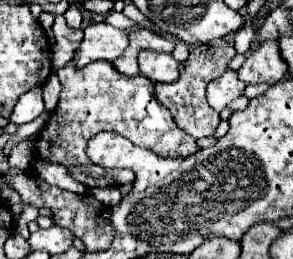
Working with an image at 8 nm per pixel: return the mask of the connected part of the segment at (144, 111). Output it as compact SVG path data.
M69 62L65 68L57 70L57 76L63 86L59 104L49 116L45 128L35 136L35 154L45 162L63 164L69 174L85 188L121 186L135 180L135 174L131 170L99 168L87 160L87 140L91 140L91 136L97 132L111 130L123 134L133 144L143 146L163 158L183 158L199 150L193 136L187 136L187 132L177 128L167 108L155 100L151 80L145 76L123 76L115 72L111 62L91 62L83 70L75 70Z

